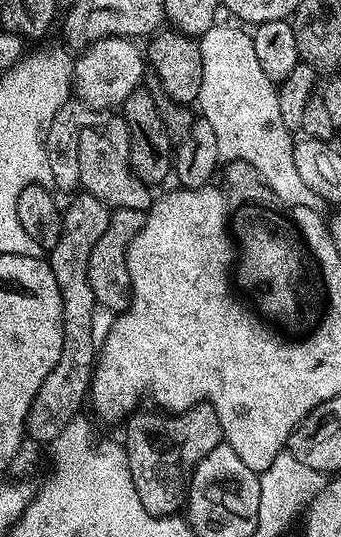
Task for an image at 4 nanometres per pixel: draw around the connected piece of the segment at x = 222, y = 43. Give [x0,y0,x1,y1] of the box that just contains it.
[198,23,321,209]

